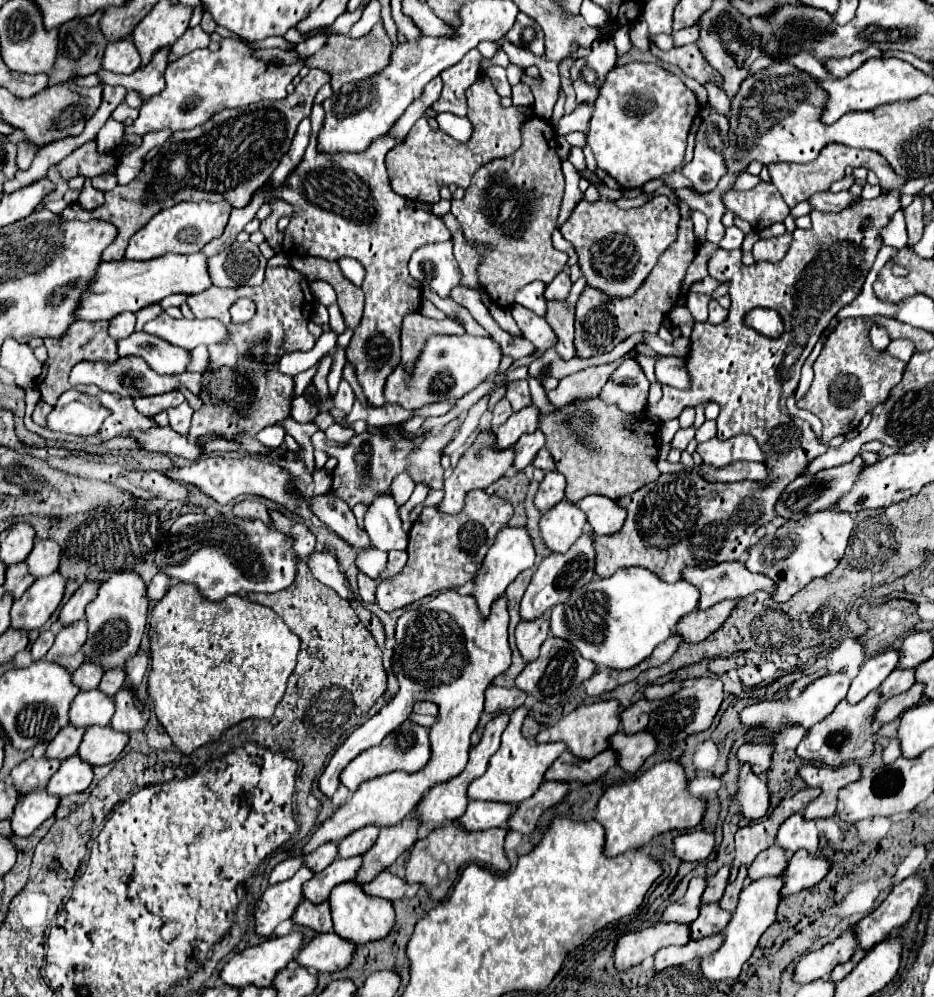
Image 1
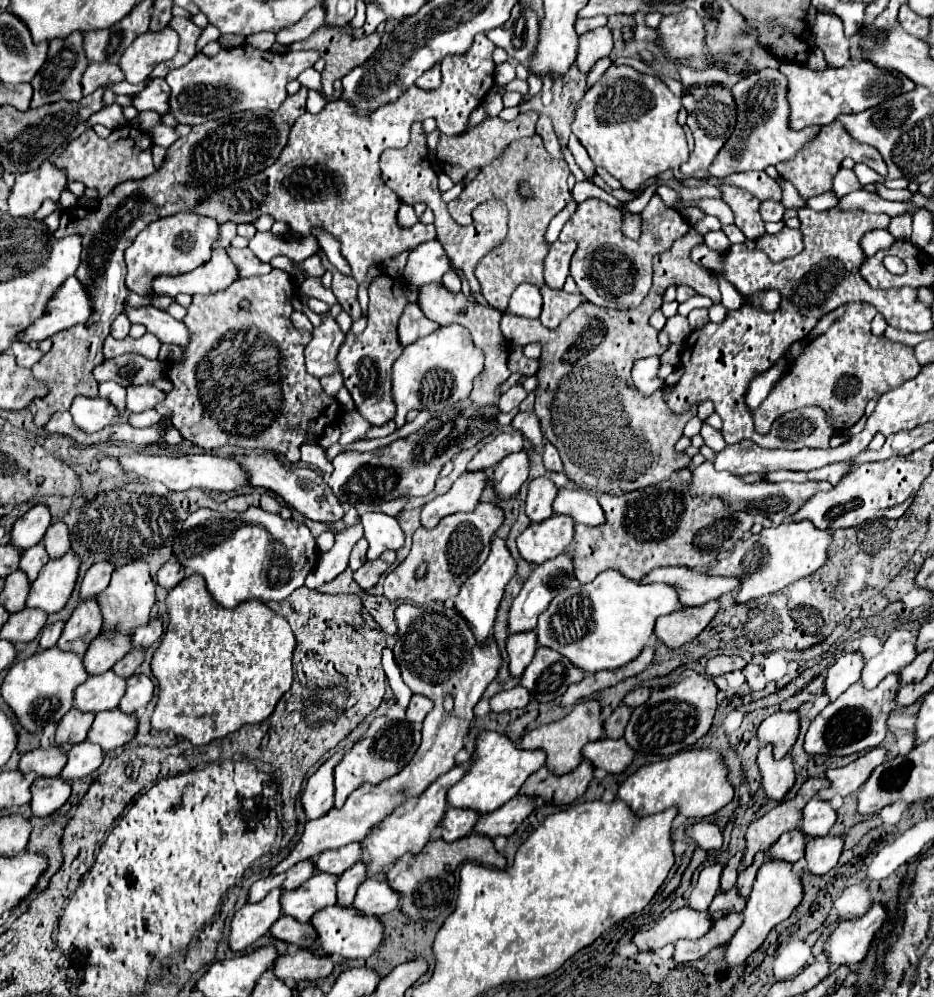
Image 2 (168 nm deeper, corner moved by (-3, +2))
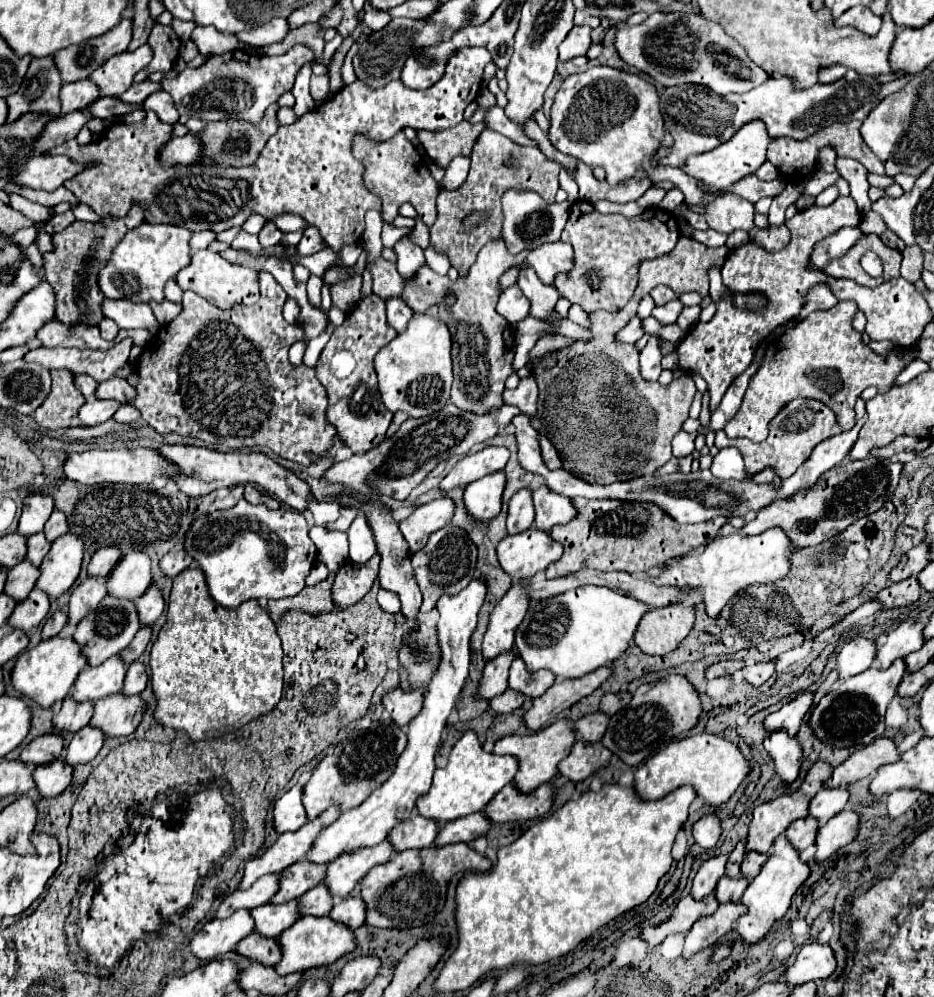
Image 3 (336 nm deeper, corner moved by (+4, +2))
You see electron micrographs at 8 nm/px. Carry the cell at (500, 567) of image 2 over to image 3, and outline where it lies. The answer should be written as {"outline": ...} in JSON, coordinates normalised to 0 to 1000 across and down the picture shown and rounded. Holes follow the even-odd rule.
{"outline":[[[511,578],[491,596],[485,596],[485,598],[474,596],[474,600],[470,600],[468,612],[472,620],[468,624],[468,634],[470,634],[470,648],[472,648],[472,666],[464,682],[459,684],[459,694],[455,696],[451,716],[442,720],[438,726],[438,734],[436,734],[438,746],[434,754],[427,758],[425,770],[419,776],[419,780],[410,788],[399,792],[389,806],[367,814],[363,822],[359,822],[350,832],[346,832],[346,837],[342,837],[342,841],[337,843],[335,851],[329,857],[331,865],[339,865],[339,867],[354,865],[367,855],[382,853],[384,849],[406,847],[421,828],[431,824],[431,820],[440,818],[440,812],[444,810],[444,800],[451,800],[461,790],[461,782],[466,774],[464,758],[472,744],[472,732],[483,712],[487,710],[487,700],[491,700],[491,692],[496,690],[496,684],[502,678],[502,666],[504,666],[502,642],[511,630],[511,616],[521,598],[519,584],[521,582],[517,578]]]}

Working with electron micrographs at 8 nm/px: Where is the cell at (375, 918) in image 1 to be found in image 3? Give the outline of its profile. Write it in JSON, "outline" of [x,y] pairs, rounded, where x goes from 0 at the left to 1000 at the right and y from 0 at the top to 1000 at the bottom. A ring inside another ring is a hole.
{"outline":[[[322,919],[309,933],[305,933],[299,941],[303,963],[297,967],[299,977],[312,977],[320,973],[331,973],[339,969],[352,969],[367,957],[374,957],[380,953],[380,935],[372,933],[372,929],[363,929],[363,925],[354,925],[350,919]]]}

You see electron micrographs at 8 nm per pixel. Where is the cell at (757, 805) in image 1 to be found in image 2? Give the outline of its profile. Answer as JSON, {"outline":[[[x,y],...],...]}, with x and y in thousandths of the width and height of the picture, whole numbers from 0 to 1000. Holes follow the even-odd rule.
{"outline":[[[827,746],[814,750],[812,770],[816,774],[816,790],[827,802],[837,802],[852,784],[848,758],[842,756],[839,760],[831,762],[827,756]]]}

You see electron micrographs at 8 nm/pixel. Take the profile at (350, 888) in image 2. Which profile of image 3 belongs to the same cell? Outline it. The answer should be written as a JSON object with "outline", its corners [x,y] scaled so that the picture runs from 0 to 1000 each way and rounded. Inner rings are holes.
{"outline":[[[346,887],[333,891],[322,899],[322,917],[333,917],[333,919],[350,919],[354,915],[357,901],[354,893],[350,893]]]}

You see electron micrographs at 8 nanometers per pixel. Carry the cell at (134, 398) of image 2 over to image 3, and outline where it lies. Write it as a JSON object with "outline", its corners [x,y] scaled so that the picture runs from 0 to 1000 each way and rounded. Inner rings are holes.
{"outline":[[[119,379],[106,385],[102,399],[117,399],[130,405],[138,405],[138,401],[145,399],[145,389],[134,379]]]}

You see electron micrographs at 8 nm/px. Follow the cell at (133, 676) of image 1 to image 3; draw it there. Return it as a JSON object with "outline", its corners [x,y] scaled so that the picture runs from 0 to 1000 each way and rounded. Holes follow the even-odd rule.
{"outline":[[[166,586],[160,588],[160,592],[153,596],[153,600],[149,600],[145,604],[147,614],[149,614],[149,624],[151,628],[164,628],[166,622],[175,616],[177,612],[177,604],[175,598],[170,594],[170,590]]]}

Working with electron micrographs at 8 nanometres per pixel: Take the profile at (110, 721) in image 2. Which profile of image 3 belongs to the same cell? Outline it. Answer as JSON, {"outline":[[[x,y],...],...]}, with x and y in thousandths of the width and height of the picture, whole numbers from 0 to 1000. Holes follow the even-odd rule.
{"outline":[[[121,696],[102,706],[97,728],[112,732],[112,738],[138,738],[151,724],[153,704],[149,698]]]}

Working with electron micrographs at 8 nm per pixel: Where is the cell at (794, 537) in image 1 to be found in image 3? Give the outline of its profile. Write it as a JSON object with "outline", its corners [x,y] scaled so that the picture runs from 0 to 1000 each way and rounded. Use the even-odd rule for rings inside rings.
{"outline":[[[834,530],[819,532],[817,536],[810,536],[810,538],[785,534],[776,540],[774,538],[766,540],[757,548],[751,548],[751,550],[738,554],[736,558],[731,558],[727,564],[712,568],[710,576],[701,580],[701,586],[748,592],[757,606],[757,616],[761,620],[766,620],[772,614],[772,610],[787,596],[796,594],[800,588],[825,586],[825,584],[840,580],[847,572],[849,554],[851,554],[851,550],[847,548],[847,542]]]}

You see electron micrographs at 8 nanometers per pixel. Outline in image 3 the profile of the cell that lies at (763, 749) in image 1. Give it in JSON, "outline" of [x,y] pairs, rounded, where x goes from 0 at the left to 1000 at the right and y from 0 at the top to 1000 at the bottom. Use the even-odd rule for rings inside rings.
{"outline":[[[860,694],[860,696],[853,696],[851,702],[847,702],[845,706],[836,708],[832,714],[823,716],[817,724],[819,732],[825,736],[830,732],[843,732],[843,736],[851,738],[853,732],[855,732],[855,726],[858,722],[862,720],[864,712],[868,710],[868,704],[870,704],[870,696],[868,694]]]}

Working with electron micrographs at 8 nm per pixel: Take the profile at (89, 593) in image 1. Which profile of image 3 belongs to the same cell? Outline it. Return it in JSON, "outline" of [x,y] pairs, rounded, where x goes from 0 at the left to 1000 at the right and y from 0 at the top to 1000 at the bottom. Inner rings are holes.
{"outline":[[[125,550],[106,552],[97,560],[97,564],[93,568],[93,578],[110,578],[110,580],[115,580],[119,576],[119,572],[123,570],[123,566],[127,564],[127,560],[130,560],[130,554]]]}

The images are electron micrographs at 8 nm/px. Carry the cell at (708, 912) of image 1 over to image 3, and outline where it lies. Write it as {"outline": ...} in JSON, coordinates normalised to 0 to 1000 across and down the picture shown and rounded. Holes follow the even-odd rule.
{"outline":[[[774,879],[766,891],[766,901],[774,907],[774,905],[789,905],[796,895],[800,891],[800,883],[798,881],[778,881]]]}

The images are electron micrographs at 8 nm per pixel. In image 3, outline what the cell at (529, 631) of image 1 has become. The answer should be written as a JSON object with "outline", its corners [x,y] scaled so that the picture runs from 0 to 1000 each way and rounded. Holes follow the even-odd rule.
{"outline":[[[543,652],[543,656],[534,656],[534,660],[528,660],[526,664],[521,664],[519,672],[517,672],[517,680],[515,680],[515,690],[513,690],[513,698],[526,702],[528,698],[539,696],[539,692],[543,692],[543,672],[547,668],[547,664],[551,662],[551,652]]]}

